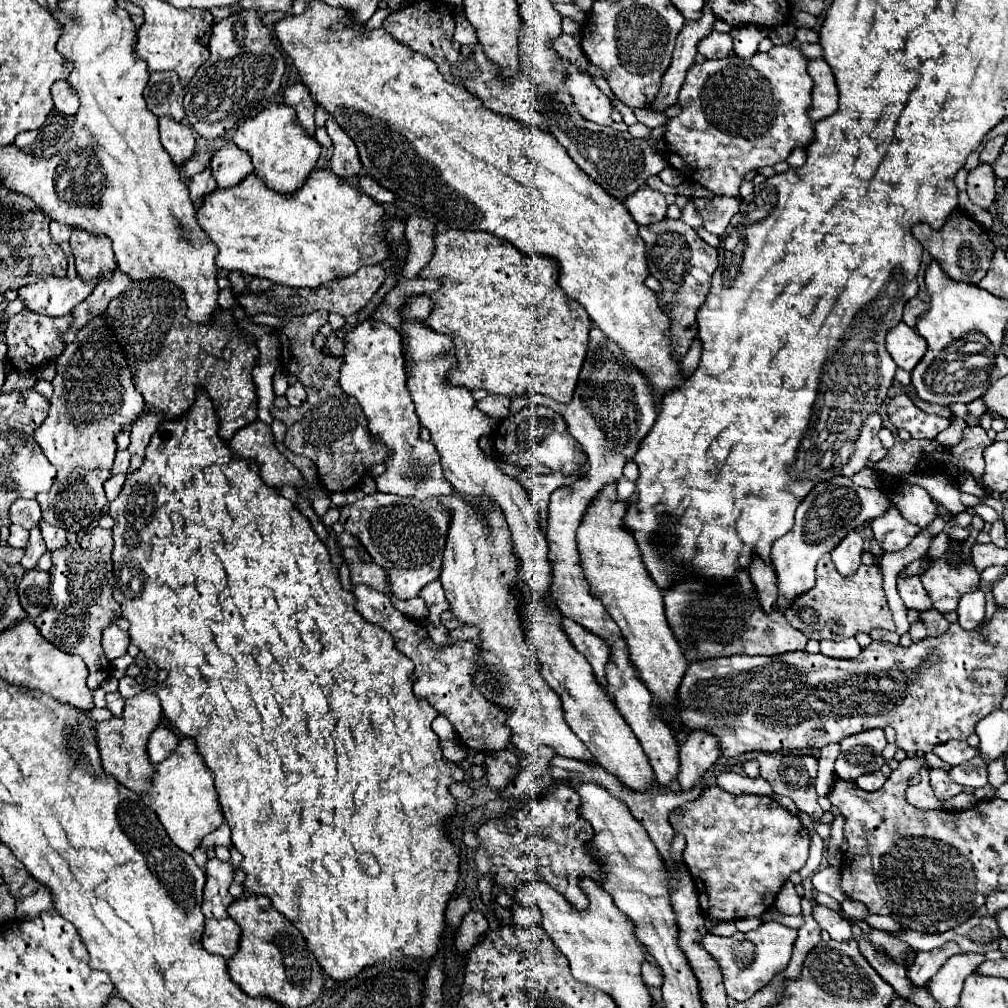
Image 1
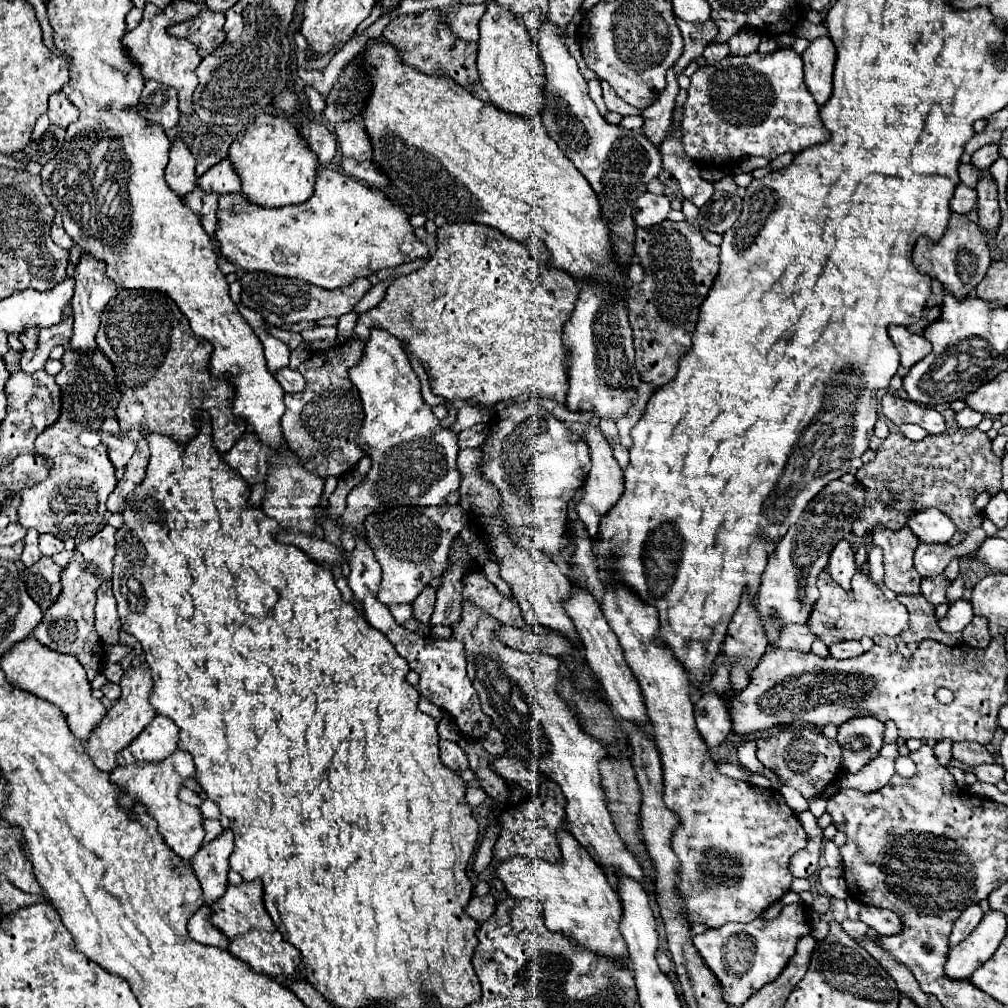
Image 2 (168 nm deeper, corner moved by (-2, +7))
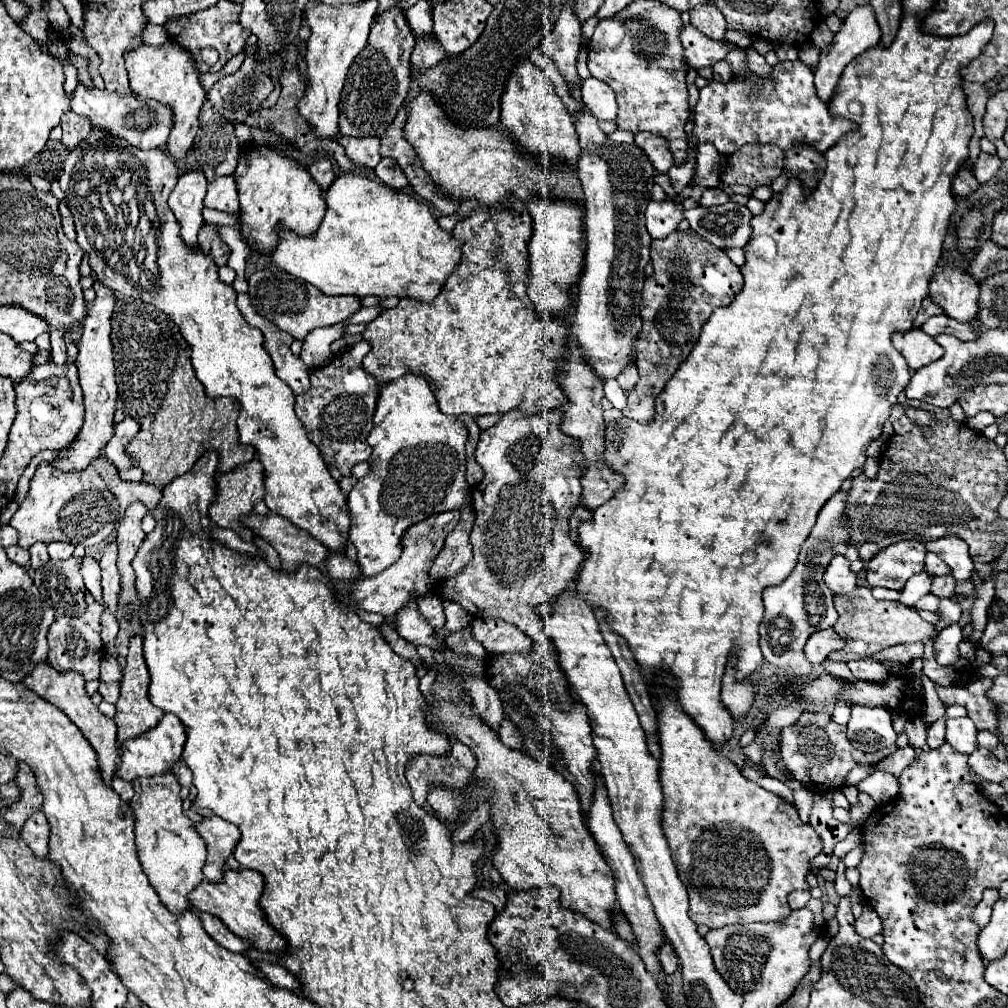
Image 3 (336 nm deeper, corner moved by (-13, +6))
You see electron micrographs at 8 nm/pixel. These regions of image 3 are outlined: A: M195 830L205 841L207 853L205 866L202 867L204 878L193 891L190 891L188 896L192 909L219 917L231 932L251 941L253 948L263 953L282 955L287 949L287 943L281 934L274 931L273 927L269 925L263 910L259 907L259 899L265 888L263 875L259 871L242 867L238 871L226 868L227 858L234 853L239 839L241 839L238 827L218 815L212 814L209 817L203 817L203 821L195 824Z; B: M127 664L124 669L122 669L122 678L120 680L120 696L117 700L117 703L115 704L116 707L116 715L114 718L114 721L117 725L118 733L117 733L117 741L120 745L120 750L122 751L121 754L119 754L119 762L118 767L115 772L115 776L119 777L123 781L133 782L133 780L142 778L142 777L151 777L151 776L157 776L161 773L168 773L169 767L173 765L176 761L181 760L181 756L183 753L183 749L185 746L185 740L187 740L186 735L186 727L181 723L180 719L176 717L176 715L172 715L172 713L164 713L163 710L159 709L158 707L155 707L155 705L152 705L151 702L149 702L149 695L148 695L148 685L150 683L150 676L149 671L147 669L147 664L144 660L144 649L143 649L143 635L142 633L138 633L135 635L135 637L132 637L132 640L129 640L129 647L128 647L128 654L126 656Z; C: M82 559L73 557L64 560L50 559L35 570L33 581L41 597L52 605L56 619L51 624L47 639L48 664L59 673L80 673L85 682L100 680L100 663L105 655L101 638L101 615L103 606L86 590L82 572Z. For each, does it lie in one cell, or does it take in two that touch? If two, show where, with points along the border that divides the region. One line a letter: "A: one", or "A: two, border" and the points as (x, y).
A: two, border (226, 868), (223, 871), (222, 877), (217, 881), (210, 882), (204, 878)
B: two, border (164, 713), (147, 731), (125, 740), (121, 745)
C: two, border (87, 591), (85, 593), (85, 609), (80, 615), (74, 617), (68, 615), (56, 616)

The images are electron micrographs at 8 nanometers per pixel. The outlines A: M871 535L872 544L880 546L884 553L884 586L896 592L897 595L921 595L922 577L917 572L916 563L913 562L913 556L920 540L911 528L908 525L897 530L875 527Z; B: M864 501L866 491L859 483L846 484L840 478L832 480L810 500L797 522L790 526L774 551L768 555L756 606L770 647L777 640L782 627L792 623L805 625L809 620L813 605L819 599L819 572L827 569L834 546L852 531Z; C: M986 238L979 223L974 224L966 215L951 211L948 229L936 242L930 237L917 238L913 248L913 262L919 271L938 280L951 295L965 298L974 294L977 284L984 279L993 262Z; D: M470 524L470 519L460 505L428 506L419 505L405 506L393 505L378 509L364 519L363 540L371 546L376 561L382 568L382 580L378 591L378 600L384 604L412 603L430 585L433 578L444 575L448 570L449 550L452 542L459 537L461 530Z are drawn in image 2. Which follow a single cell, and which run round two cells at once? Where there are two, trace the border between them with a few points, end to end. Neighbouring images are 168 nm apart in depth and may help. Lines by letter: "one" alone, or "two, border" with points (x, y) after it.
A: one
B: one
C: one
D: one

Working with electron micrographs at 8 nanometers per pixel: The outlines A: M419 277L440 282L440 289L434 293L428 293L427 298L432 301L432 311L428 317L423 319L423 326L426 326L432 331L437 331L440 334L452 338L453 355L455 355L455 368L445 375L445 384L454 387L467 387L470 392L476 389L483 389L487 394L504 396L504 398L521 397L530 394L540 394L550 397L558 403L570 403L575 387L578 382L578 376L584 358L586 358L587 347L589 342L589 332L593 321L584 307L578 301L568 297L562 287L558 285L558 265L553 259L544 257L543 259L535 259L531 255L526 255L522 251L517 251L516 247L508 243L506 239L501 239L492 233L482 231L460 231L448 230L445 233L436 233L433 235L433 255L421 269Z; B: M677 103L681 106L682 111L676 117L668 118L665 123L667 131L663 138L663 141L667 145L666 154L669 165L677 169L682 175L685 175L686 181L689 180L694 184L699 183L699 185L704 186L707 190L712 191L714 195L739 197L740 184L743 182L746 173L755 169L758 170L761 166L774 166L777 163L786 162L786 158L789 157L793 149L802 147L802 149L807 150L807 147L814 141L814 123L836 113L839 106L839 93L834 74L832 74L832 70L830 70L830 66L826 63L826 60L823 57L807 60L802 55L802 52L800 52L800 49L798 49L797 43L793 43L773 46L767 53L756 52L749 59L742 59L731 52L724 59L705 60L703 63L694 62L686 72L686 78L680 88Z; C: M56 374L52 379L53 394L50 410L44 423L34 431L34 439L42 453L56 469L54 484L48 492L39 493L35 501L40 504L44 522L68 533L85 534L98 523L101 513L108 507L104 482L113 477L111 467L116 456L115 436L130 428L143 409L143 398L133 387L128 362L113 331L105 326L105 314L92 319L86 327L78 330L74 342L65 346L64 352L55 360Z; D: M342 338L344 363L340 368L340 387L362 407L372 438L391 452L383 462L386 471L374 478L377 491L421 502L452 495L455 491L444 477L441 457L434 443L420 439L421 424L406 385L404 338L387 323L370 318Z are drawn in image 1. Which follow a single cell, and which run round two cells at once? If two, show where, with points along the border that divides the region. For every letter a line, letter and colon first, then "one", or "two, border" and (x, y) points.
A: one
B: two, border (807, 60), (806, 69), (812, 80), (808, 115), (814, 122)
C: one
D: one

